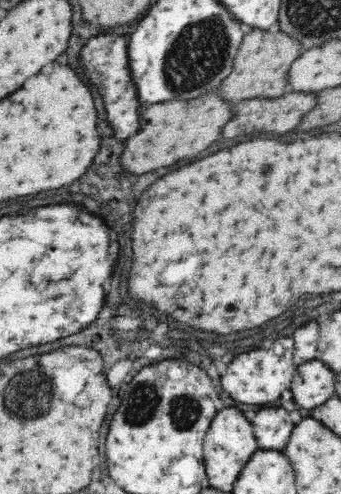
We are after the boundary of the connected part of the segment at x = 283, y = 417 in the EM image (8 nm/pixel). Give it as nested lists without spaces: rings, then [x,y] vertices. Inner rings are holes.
[[[264,408],[264,410],[258,410],[253,420],[251,420],[253,433],[256,434],[256,440],[258,440],[258,446],[264,448],[264,450],[284,450],[288,438],[290,438],[290,432],[294,428],[294,422],[290,419],[290,411],[282,408]]]

